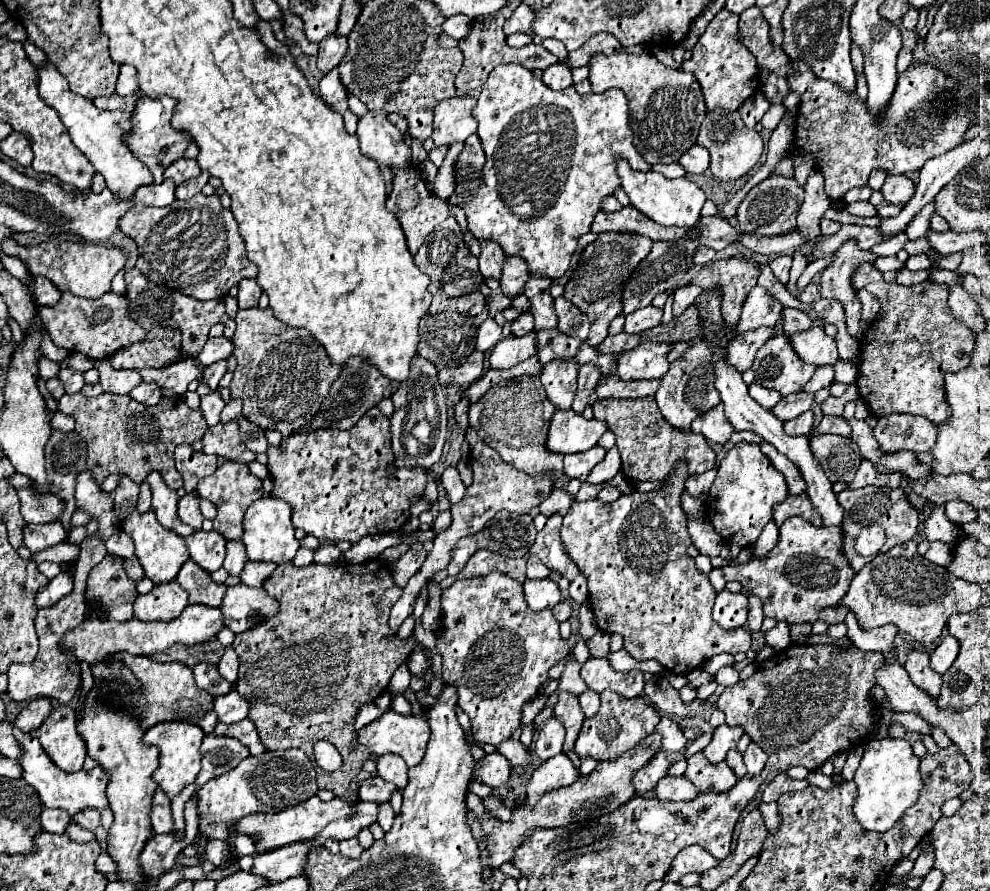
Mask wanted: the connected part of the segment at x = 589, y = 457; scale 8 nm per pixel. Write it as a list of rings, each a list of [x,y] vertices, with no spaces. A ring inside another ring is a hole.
[[[595,445],[593,449],[585,451],[585,453],[573,453],[573,455],[565,455],[565,473],[567,477],[577,477],[579,481],[585,481],[587,475],[591,473],[591,469],[605,457],[605,449]]]

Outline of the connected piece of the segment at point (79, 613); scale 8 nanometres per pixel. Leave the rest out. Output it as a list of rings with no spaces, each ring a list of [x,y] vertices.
[[[95,535],[87,537],[83,543],[81,543],[81,553],[79,557],[75,559],[75,573],[73,573],[73,579],[75,579],[75,587],[69,595],[61,597],[55,605],[51,607],[45,607],[45,609],[37,609],[37,617],[35,617],[35,631],[37,631],[37,637],[39,637],[39,653],[35,657],[35,661],[31,665],[19,665],[15,663],[13,667],[9,667],[7,675],[9,675],[9,689],[7,693],[15,699],[15,701],[31,701],[31,699],[37,699],[37,697],[47,697],[55,703],[69,703],[75,693],[79,691],[79,685],[81,685],[81,667],[79,667],[79,661],[73,657],[73,651],[65,649],[59,641],[65,633],[73,631],[77,625],[81,625],[81,621],[85,621],[85,581],[87,581],[87,575],[91,571],[93,565],[97,565],[103,557],[107,555],[107,549],[105,549],[105,543],[97,541]]]

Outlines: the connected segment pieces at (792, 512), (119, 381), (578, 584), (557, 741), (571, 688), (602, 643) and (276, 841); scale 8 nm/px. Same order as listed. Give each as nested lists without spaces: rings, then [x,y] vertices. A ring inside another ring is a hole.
[[[789,495],[785,501],[781,501],[781,505],[775,505],[773,507],[773,519],[775,519],[775,523],[777,525],[781,525],[785,519],[789,519],[789,517],[805,517],[805,519],[809,519],[811,523],[815,523],[815,525],[821,525],[819,521],[819,517],[817,517],[817,513],[813,511],[813,507],[811,507],[811,501],[809,501],[809,497],[807,495]]]
[[[95,361],[95,369],[99,371],[99,383],[105,393],[127,395],[133,387],[137,387],[143,379],[135,369],[113,369],[109,361]]]
[[[577,577],[577,579],[573,579],[571,585],[569,585],[569,595],[571,595],[577,603],[581,603],[581,601],[585,599],[585,587],[587,587],[585,579],[583,579],[583,577]]]
[[[555,717],[545,723],[545,727],[541,729],[537,741],[535,741],[535,753],[541,761],[561,753],[563,749],[563,739],[565,739],[565,729],[561,725],[561,721],[557,721]]]
[[[571,655],[567,667],[565,667],[563,673],[561,673],[561,679],[559,679],[559,687],[557,687],[557,691],[549,695],[545,707],[553,709],[553,705],[557,705],[557,697],[559,697],[561,693],[581,695],[581,693],[585,693],[585,691],[587,691],[587,685],[585,685],[583,679],[579,677],[579,665],[575,663],[575,659],[573,659],[573,655]]]
[[[597,633],[595,637],[591,637],[591,641],[587,641],[587,647],[589,647],[589,653],[593,657],[609,657],[609,639],[611,635],[609,633]]]
[[[317,795],[311,797],[309,801],[293,807],[293,809],[285,809],[281,813],[251,813],[249,817],[243,817],[241,821],[237,821],[237,825],[233,827],[233,835],[249,835],[255,843],[255,847],[265,847],[265,849],[277,849],[295,841],[307,841],[313,839],[315,835],[319,835],[323,831],[323,827],[335,819],[341,817],[351,817],[353,809],[351,803],[333,797],[331,801],[321,801]]]

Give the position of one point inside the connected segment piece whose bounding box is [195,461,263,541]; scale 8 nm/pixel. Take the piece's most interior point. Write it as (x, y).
(232, 488)

